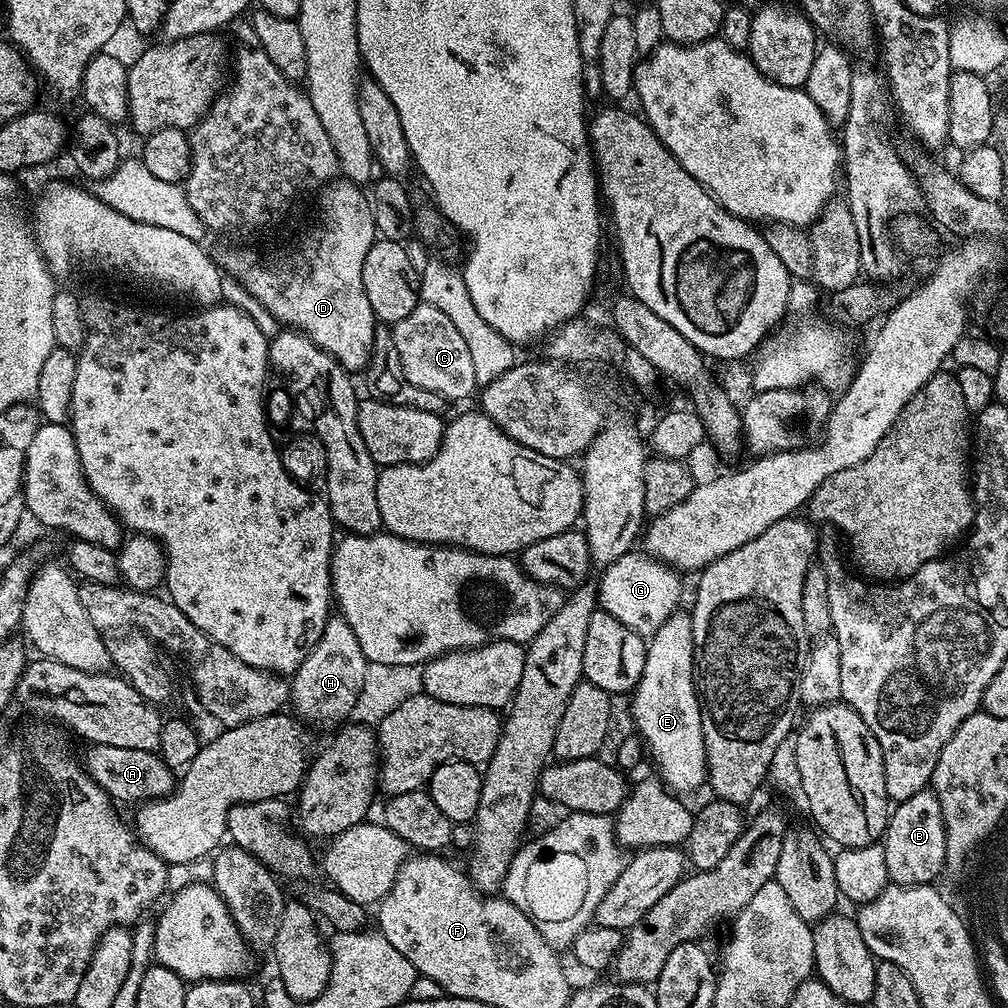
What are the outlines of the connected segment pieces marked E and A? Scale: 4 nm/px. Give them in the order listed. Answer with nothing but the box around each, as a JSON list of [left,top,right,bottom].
[[630,647,708,794],[82,744,178,801]]

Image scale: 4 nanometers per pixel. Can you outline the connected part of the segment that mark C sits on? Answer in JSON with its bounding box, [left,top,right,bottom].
[391,302,478,402]

